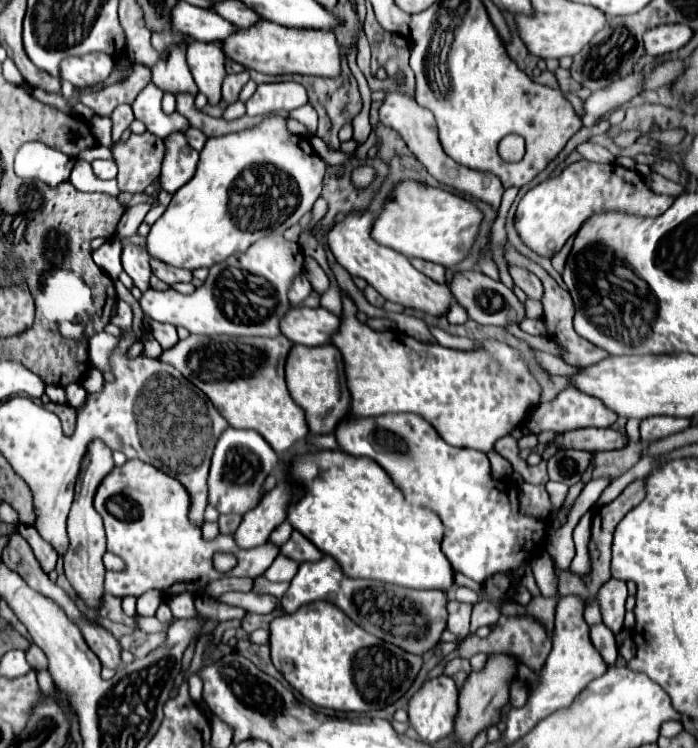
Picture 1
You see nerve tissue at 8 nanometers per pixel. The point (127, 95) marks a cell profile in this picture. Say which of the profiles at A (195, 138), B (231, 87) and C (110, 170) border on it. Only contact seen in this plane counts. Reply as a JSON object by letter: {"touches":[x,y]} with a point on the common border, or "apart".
{"A":"apart","B":"apart","C":"apart"}

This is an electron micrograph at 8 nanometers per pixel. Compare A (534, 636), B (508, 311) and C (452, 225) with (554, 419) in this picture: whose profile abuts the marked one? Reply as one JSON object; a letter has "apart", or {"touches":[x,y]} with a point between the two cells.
{"A":"apart","B":"apart","C":"apart"}

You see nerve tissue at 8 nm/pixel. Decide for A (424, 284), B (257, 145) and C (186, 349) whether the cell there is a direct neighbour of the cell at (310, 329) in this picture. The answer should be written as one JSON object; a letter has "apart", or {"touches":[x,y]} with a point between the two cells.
{"A":"apart","B":"apart","C":{"touches":[288,338]}}

